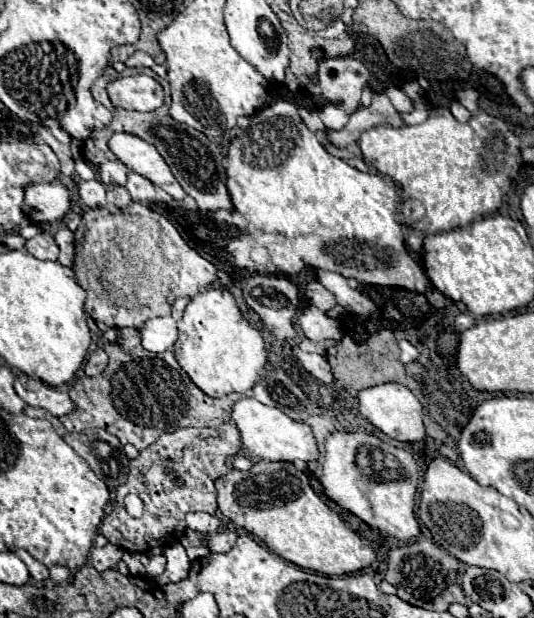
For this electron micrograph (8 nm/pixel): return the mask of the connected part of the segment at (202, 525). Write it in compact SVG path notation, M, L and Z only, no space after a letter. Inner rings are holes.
M187 513L187 527L199 533L211 533L217 531L219 519L209 513Z

